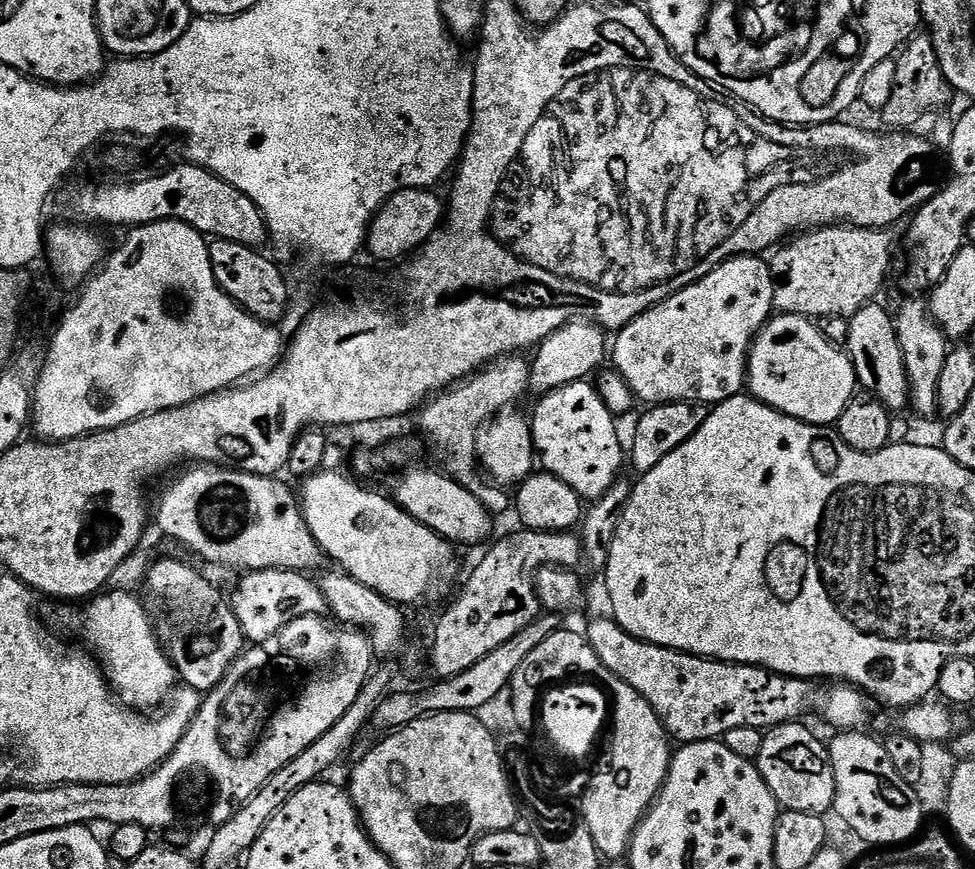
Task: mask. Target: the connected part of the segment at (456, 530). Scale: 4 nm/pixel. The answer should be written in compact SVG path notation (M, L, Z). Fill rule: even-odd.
M412 468L409 472L401 471L399 473L401 476L397 478L392 492L390 491L391 499L395 500L402 510L406 510L410 518L422 522L422 526L434 530L453 546L480 544L488 539L491 541L492 516L488 513L487 506L479 500L481 497L461 486L457 480L443 471L433 468Z

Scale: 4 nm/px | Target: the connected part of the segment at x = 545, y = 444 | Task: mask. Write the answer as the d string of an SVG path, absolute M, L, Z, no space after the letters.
M579 380L573 384L562 386L558 390L548 392L535 401L536 409L530 412L532 425L532 447L535 455L547 475L558 478L580 495L581 501L595 502L600 500L621 479L620 472L626 468L626 448L620 445L620 432L616 429L617 417L604 405L597 385L588 380Z

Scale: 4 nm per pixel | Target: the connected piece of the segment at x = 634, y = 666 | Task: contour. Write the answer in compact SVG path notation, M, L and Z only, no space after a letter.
M607 615L600 616L597 620L592 620L588 624L588 632L586 631L586 639L588 645L594 650L594 654L598 654L598 658L602 658L602 666L606 666L606 670L613 672L618 678L622 678L622 682L626 682L630 686L634 686L634 690L638 690L638 694L642 694L642 698L646 698L646 702L650 702L650 706L658 714L658 718L664 724L664 730L669 737L675 738L680 744L693 744L694 742L702 742L703 740L720 740L726 730L738 730L738 726L750 726L751 728L759 728L761 730L771 730L777 728L779 724L789 722L800 722L805 718L808 707L812 704L812 688L813 685L807 680L798 680L786 676L779 676L776 672L770 672L766 668L757 668L754 664L730 664L727 660L710 660L706 656L692 656L689 652L679 652L673 648L663 648L657 644L651 644L645 640L634 638L628 632L623 632L619 624Z

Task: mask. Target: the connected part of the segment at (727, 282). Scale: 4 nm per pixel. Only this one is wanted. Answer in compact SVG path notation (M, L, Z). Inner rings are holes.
M735 256L726 262L722 262L714 270L710 270L710 274L706 274L706 278L702 278L698 282L694 282L690 286L686 286L680 292L666 297L655 304L654 307L648 308L638 318L634 318L624 328L619 329L615 333L616 345L611 345L610 360L613 360L615 371L629 384L630 390L633 392L635 399L642 402L645 400L648 406L675 404L677 402L691 402L693 405L715 406L721 404L722 401L728 400L731 396L741 395L746 388L746 377L748 375L748 352L752 349L752 342L761 328L768 323L773 315L772 303L774 302L774 282L772 281L769 261L755 256Z

